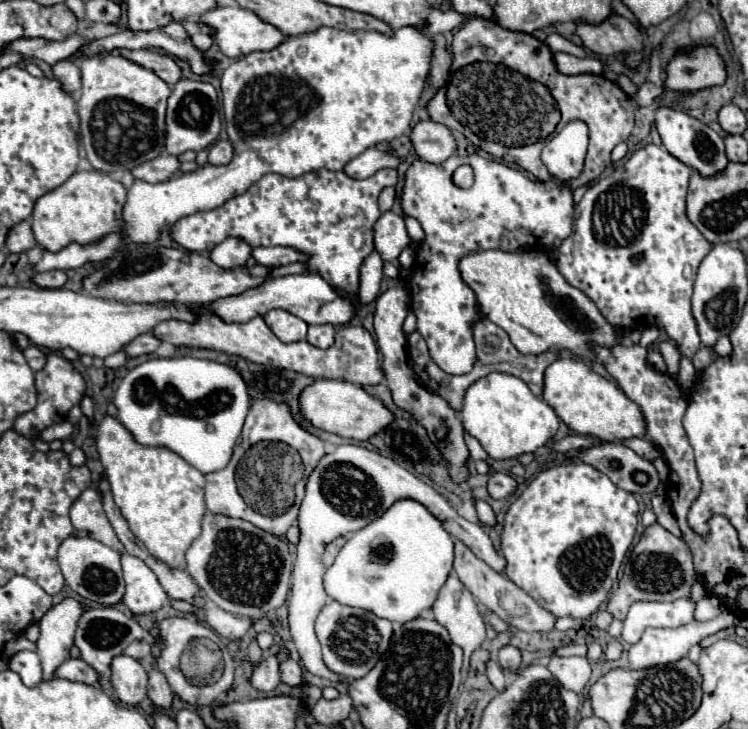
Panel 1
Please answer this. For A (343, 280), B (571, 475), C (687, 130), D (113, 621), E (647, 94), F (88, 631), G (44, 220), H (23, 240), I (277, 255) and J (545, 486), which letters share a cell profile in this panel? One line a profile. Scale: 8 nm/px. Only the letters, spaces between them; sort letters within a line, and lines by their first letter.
A
B J
C
D F
E
G
H
I

